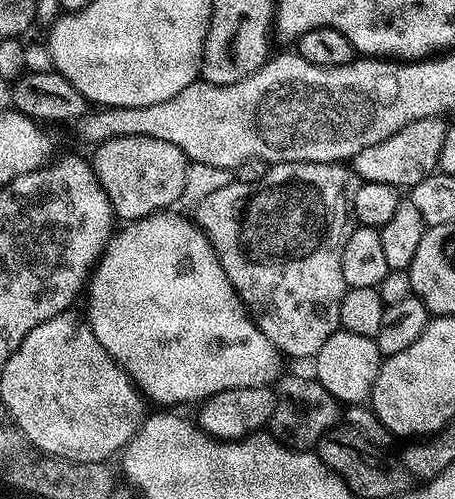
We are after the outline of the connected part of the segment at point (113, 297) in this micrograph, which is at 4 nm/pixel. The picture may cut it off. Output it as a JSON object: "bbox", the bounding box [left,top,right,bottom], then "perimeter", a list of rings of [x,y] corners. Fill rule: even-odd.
{"bbox":[87,211,283,407],"perimeter":[[[177,211],[152,213],[149,217],[128,222],[124,226],[125,230],[122,233],[120,230],[105,246],[101,260],[97,262],[87,282],[87,297],[89,293],[87,320],[91,331],[95,331],[95,339],[99,339],[103,351],[111,357],[118,368],[127,376],[134,378],[135,381],[140,381],[146,393],[152,397],[157,397],[157,402],[179,403],[182,407],[189,407],[192,401],[200,403],[215,396],[219,391],[231,391],[243,387],[272,386],[283,373],[283,369],[281,369],[282,354],[278,353],[277,348],[271,343],[271,339],[267,339],[267,335],[263,335],[263,331],[259,331],[259,327],[249,316],[245,304],[241,301],[241,296],[235,291],[231,279],[227,279],[227,271],[223,271],[217,253],[204,231],[190,218],[189,222],[187,218],[180,217],[179,214],[173,212]]]}

